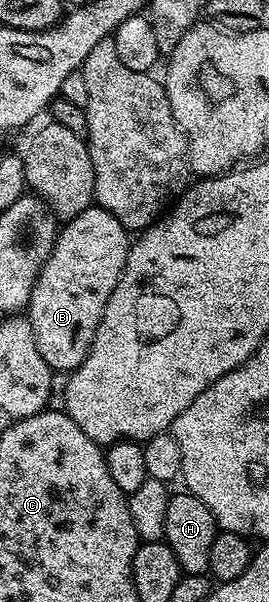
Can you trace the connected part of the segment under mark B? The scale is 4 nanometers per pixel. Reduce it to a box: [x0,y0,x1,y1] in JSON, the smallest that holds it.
[27,204,130,372]

